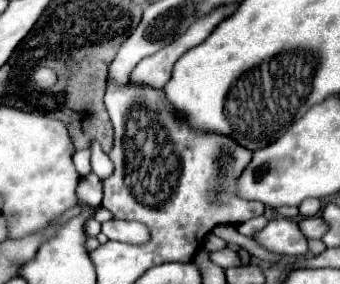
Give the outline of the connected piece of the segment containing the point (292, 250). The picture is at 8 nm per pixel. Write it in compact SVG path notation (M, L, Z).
M276 218L270 220L264 230L256 234L256 242L266 250L284 254L284 256L304 256L308 252L306 238L296 220Z

